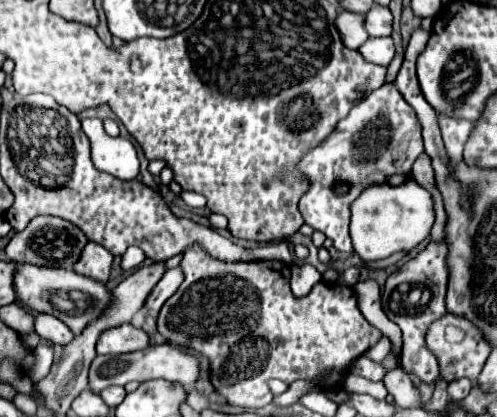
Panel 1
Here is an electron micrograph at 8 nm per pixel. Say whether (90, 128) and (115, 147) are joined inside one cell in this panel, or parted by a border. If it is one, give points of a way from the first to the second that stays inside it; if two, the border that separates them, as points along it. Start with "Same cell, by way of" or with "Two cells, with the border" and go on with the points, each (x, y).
Same cell, by way of (102, 141)

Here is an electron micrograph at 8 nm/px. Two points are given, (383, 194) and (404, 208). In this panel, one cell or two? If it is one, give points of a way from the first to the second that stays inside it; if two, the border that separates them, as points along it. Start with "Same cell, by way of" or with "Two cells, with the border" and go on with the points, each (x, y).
Same cell, by way of (402, 200)

